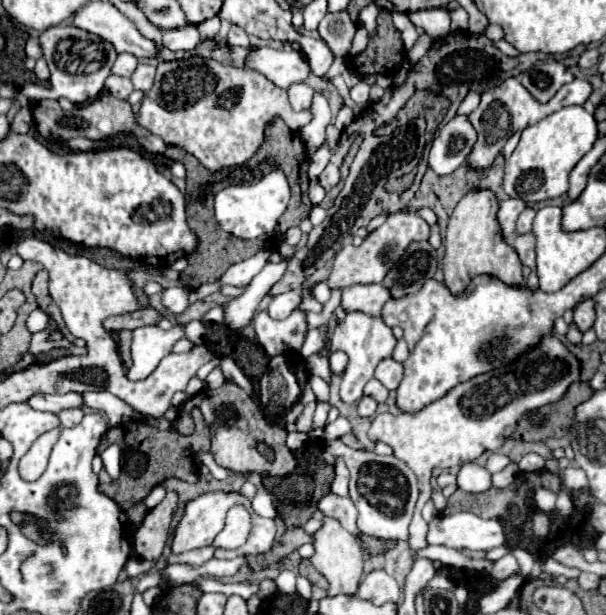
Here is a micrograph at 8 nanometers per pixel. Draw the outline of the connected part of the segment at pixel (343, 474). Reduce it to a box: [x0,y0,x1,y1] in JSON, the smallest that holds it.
[332,456,348,496]

